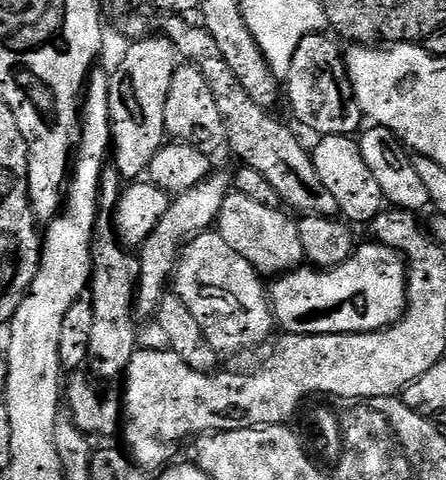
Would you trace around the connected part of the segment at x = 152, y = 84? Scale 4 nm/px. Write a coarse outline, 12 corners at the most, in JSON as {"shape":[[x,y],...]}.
{"shape":[[160,34],[109,75],[115,169],[148,172],[167,142],[163,113],[179,65]]}

